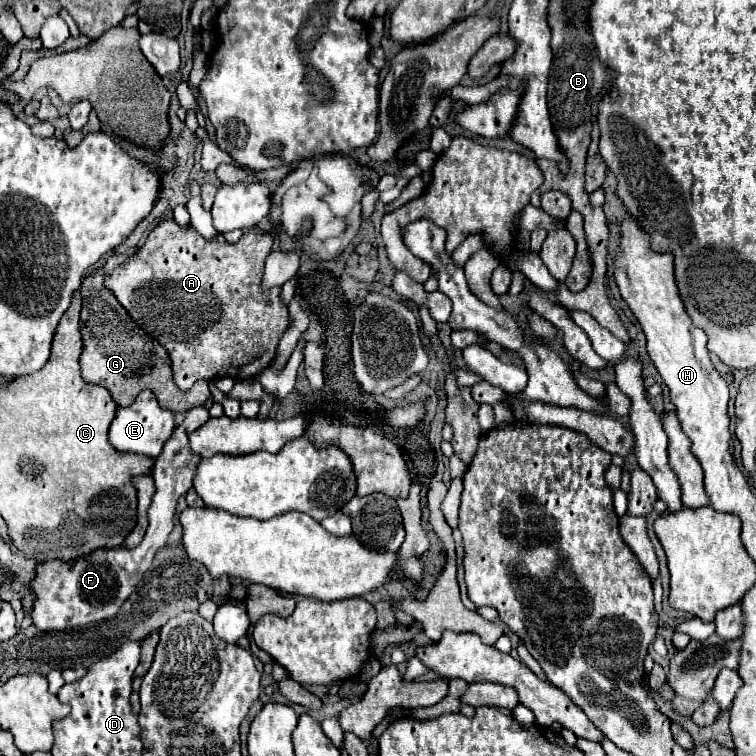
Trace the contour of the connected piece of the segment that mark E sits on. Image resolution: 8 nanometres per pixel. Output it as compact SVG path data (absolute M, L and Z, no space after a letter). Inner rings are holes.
M141 391L133 405L117 409L117 415L109 427L109 443L119 453L137 453L155 459L163 451L163 445L171 437L173 429L175 429L173 413L161 409L157 399L153 399L151 391Z

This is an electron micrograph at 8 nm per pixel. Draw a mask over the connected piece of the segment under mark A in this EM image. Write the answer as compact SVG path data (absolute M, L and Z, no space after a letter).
M161 221L147 237L145 245L125 263L115 267L105 285L115 293L119 303L129 311L137 325L145 327L169 353L173 383L185 391L197 379L231 377L249 381L273 361L279 337L289 325L287 307L279 299L279 291L261 291L261 267L265 255L273 247L269 233L255 235L247 231L237 245L229 245L223 235L215 243L205 241L191 227L179 229L175 221Z

